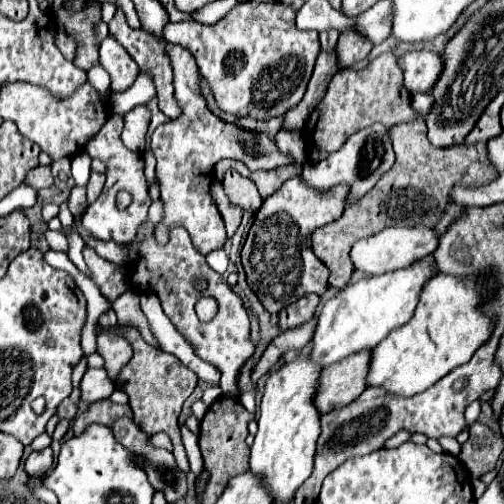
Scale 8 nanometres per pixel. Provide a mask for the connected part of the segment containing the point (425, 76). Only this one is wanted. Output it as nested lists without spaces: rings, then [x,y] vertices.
[[[431,51],[405,53],[399,59],[399,65],[405,73],[405,87],[413,95],[429,93],[435,85],[435,79],[439,79],[439,71],[443,71],[441,55],[435,55]]]

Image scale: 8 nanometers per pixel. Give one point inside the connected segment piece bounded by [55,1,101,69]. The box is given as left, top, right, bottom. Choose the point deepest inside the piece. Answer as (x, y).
(81, 26)

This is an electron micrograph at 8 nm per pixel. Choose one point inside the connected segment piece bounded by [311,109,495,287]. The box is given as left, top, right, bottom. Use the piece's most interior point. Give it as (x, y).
(420, 169)

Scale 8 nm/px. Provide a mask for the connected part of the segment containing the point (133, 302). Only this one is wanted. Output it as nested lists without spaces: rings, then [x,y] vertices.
[[[129,289],[129,293],[123,293],[121,297],[117,297],[113,301],[113,309],[115,309],[117,317],[119,317],[119,323],[135,325],[141,331],[141,335],[143,335],[143,339],[147,343],[157,345],[157,341],[155,341],[155,337],[153,337],[153,333],[149,329],[149,323],[147,323],[145,315],[141,311],[141,307],[139,307],[139,295],[135,291]]]

